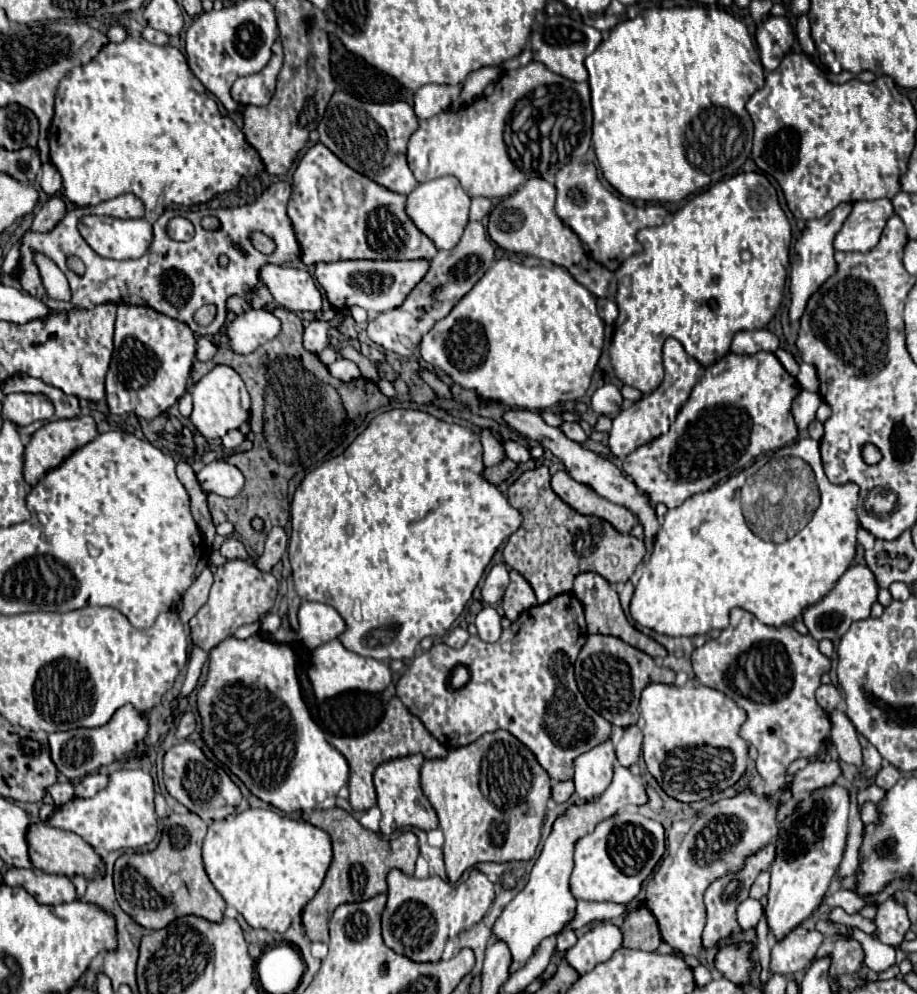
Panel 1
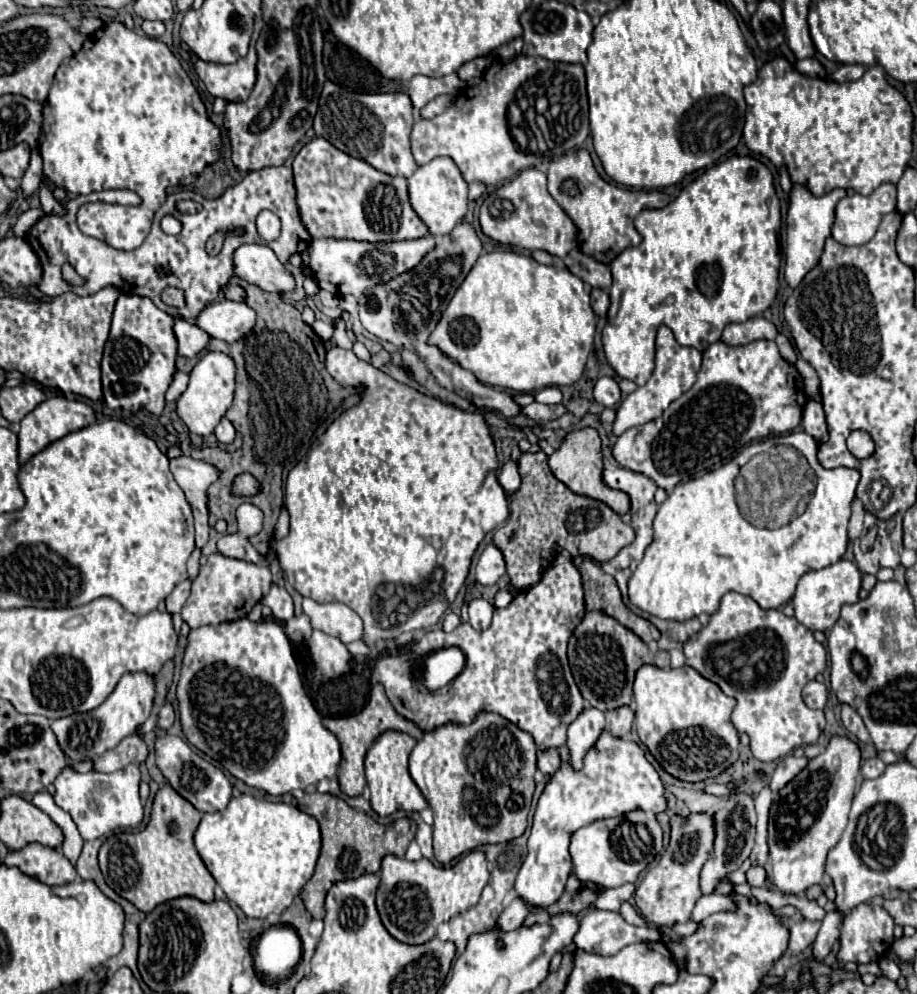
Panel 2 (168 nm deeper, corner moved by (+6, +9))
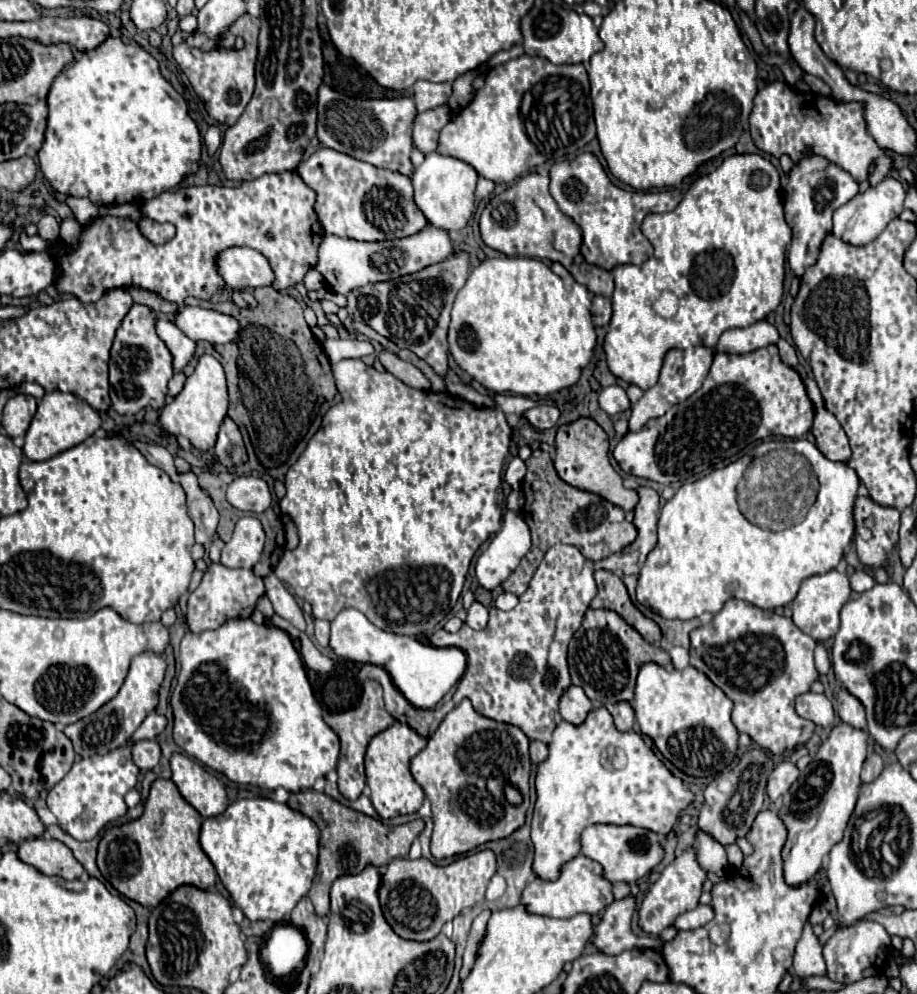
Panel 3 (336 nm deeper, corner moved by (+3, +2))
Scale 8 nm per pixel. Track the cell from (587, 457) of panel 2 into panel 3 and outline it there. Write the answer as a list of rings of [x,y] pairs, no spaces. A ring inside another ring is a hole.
[[[580,417],[568,425],[560,425],[556,431],[556,457],[554,467],[562,481],[566,481],[572,487],[578,487],[582,491],[596,493],[610,503],[622,507],[624,511],[632,511],[638,503],[638,493],[634,489],[626,489],[622,483],[622,477],[614,471],[608,459],[608,435],[604,429],[590,417]]]

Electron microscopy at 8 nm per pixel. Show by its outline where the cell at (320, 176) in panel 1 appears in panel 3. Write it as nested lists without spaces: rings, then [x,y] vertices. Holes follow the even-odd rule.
[[[320,147],[296,171],[318,195],[316,213],[326,233],[356,241],[386,241],[414,235],[428,223],[414,203],[410,177],[398,171],[374,167],[328,147]]]

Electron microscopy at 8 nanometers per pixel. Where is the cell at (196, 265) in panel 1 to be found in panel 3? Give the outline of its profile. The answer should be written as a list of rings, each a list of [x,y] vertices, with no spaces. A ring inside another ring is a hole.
[[[296,171],[286,173],[266,173],[258,179],[244,181],[240,187],[218,187],[218,185],[204,185],[204,187],[182,187],[178,191],[166,191],[158,197],[146,201],[142,205],[142,211],[146,217],[154,221],[168,221],[176,225],[176,235],[166,245],[154,245],[148,239],[142,237],[138,231],[138,225],[130,219],[118,219],[118,217],[98,217],[90,227],[84,229],[78,247],[70,249],[60,245],[54,253],[54,259],[58,261],[60,277],[56,281],[58,291],[72,293],[84,303],[98,301],[108,289],[118,287],[130,287],[138,285],[142,289],[154,291],[160,297],[178,303],[178,307],[184,307],[186,297],[196,299],[210,299],[216,291],[224,287],[222,277],[216,273],[216,255],[226,247],[254,247],[256,251],[266,251],[266,259],[274,271],[272,287],[276,291],[284,291],[288,287],[294,287],[302,281],[302,277],[318,263],[318,241],[324,235],[324,229],[320,227],[320,221],[316,219],[314,211],[316,193],[300,179]],[[86,285],[94,285],[94,291],[86,291]]]

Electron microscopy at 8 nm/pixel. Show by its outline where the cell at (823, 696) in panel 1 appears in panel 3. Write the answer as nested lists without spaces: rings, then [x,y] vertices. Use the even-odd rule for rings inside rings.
[[[810,691],[796,697],[796,713],[822,727],[828,727],[834,721],[834,709],[832,709],[832,703],[828,701],[828,697],[816,695]]]

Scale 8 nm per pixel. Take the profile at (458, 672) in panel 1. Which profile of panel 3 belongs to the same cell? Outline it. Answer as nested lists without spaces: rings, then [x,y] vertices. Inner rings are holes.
[[[344,609],[332,621],[330,649],[338,657],[346,657],[356,663],[372,663],[386,669],[396,689],[418,709],[436,707],[438,701],[458,683],[466,669],[466,655],[458,647],[438,649],[432,645],[424,645],[414,637],[382,631],[356,609]]]

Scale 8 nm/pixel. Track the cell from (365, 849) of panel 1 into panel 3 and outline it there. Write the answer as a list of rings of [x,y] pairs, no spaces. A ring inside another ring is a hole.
[[[314,789],[298,791],[296,793],[298,811],[310,817],[318,829],[320,829],[320,857],[318,857],[318,871],[312,883],[312,889],[308,891],[308,897],[316,909],[316,915],[324,917],[330,911],[328,903],[328,891],[336,877],[340,875],[354,875],[360,873],[366,865],[384,867],[396,857],[406,857],[412,845],[412,841],[420,835],[424,829],[422,819],[414,819],[410,823],[398,826],[388,826],[378,819],[372,819],[360,811],[354,811],[336,799],[328,797],[326,793],[318,793]]]

